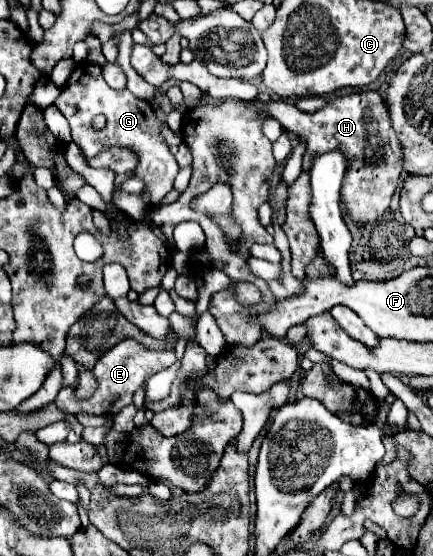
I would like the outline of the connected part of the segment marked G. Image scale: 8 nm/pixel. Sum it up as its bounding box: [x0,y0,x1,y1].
[54,67,178,207]

